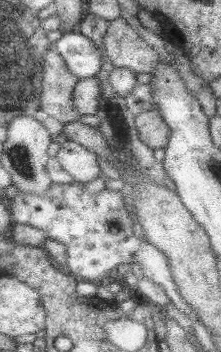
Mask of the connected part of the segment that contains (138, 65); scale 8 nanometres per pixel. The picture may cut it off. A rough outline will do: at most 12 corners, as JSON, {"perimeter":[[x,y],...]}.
{"perimeter":[[122,17],[110,21],[107,56],[118,68],[152,73],[160,52]]}

